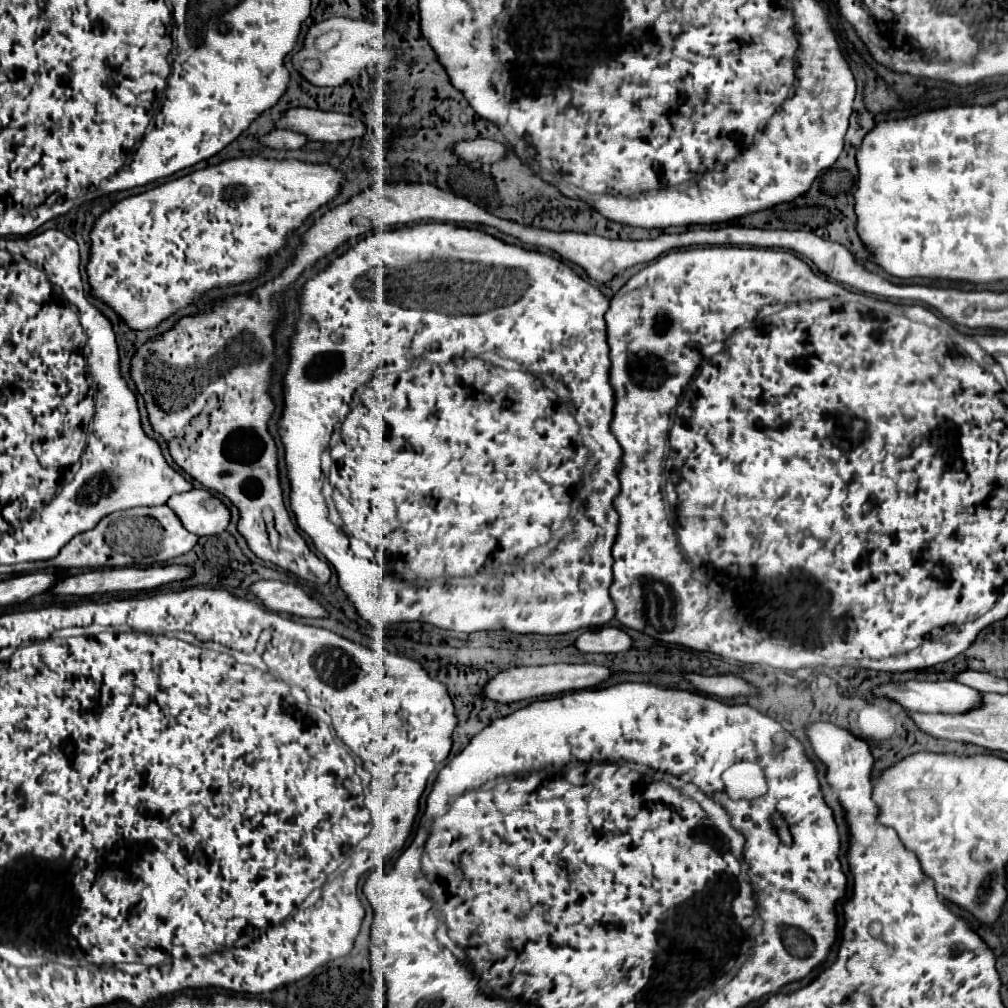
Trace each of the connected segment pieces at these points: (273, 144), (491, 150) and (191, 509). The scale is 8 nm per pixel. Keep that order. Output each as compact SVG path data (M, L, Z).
M274 130L262 138L262 142L270 148L302 148L308 138L306 134L298 134L292 130Z
M470 140L470 142L460 142L456 146L456 154L468 162L480 162L480 164L490 164L498 162L502 154L508 154L508 148L496 140Z
M190 490L186 494L176 494L168 500L168 506L176 512L184 528L198 536L224 532L232 518L228 506L208 490Z

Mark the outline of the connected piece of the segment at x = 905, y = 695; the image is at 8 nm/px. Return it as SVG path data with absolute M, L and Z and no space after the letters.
M958 680L940 682L890 682L876 688L878 696L888 696L890 700L902 704L906 710L912 708L944 708L950 712L966 712L982 706L982 694Z

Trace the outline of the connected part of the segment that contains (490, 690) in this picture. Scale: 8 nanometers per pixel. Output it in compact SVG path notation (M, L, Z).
M546 664L546 666L520 666L510 668L506 672L500 672L494 676L484 692L488 698L496 702L516 702L524 698L536 698L536 696L550 696L560 692L576 692L576 690L588 690L596 688L600 682L608 680L614 672L606 666L594 666L594 664Z

